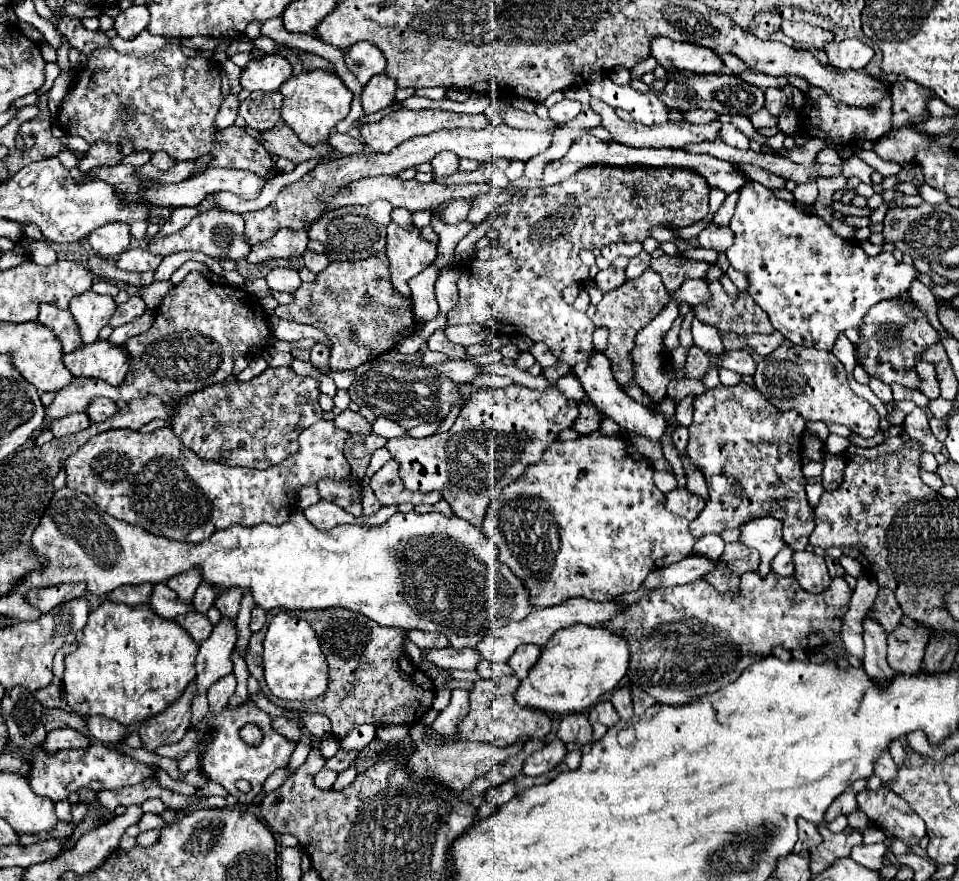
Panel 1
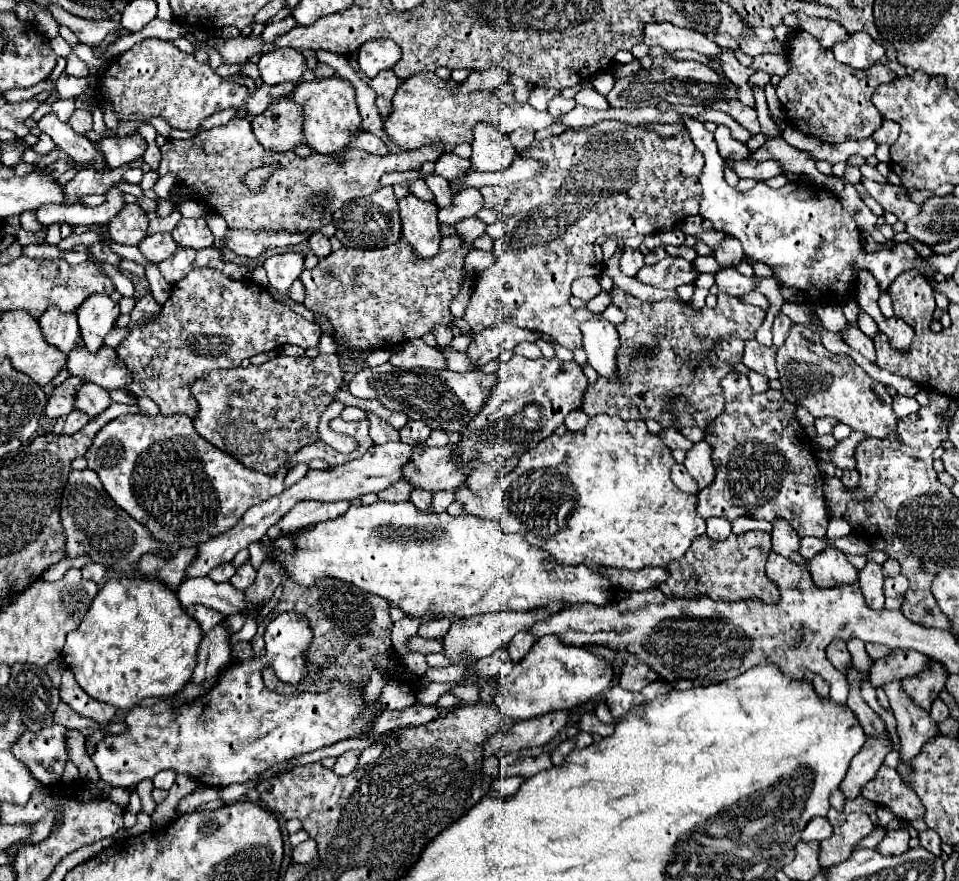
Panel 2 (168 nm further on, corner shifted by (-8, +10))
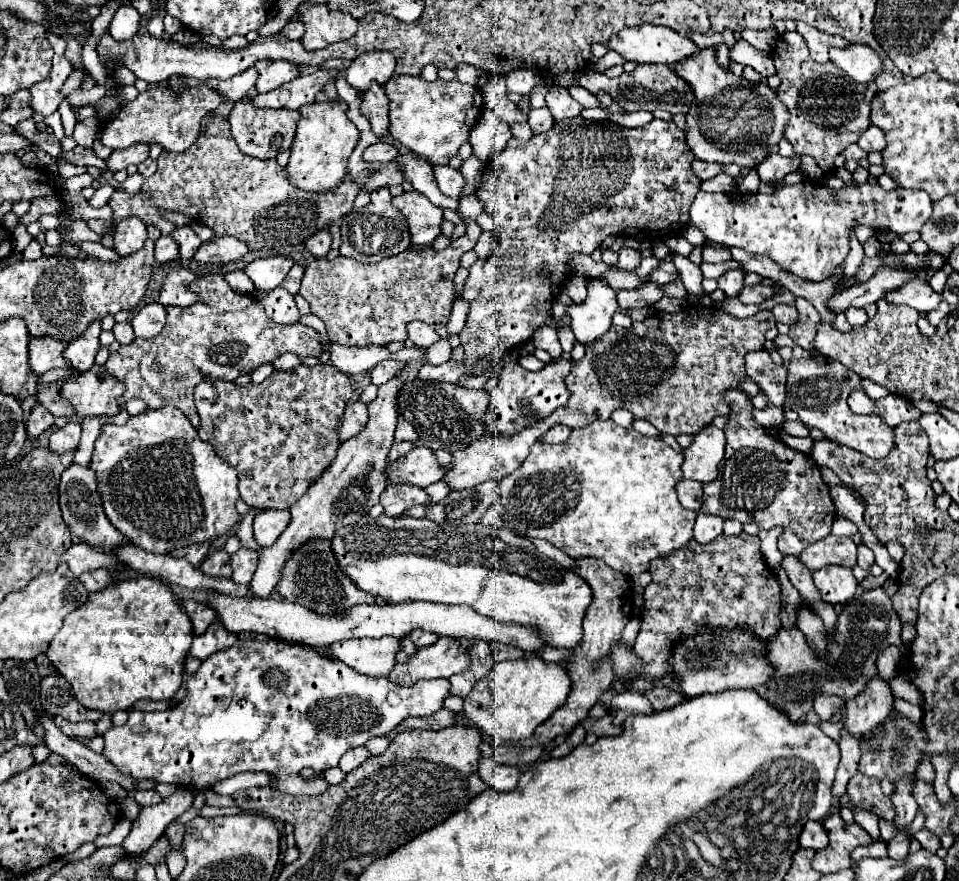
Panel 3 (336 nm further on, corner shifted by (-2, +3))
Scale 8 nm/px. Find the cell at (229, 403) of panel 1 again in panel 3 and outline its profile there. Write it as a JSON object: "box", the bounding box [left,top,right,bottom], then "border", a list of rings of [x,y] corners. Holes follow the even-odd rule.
{"box":[194,364,352,510],"border":[[[318,364],[314,368],[298,366],[288,372],[274,370],[272,376],[258,386],[206,380],[194,390],[196,408],[202,420],[198,436],[212,444],[216,454],[238,470],[238,490],[246,504],[264,510],[288,510],[334,460],[338,450],[338,420],[342,420],[342,412],[352,400],[352,392],[350,378],[332,364]]]}

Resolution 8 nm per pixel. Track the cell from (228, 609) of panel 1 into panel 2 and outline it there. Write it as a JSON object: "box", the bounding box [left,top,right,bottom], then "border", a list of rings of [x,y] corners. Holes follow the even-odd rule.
{"box":[230,561,256,591],"border":[[[248,561],[248,563],[244,563],[242,567],[236,569],[236,575],[230,579],[230,583],[236,585],[236,589],[244,591],[248,585],[252,585],[254,577],[256,577],[256,571],[254,571],[254,567],[252,567],[250,561]]]}

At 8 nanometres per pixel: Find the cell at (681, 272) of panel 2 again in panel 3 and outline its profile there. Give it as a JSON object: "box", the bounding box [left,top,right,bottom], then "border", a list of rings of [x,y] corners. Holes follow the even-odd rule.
{"box":[618,284,664,310],"border":[[[646,284],[636,290],[620,290],[618,292],[618,306],[620,310],[632,310],[632,308],[646,308],[658,302],[664,294],[658,290],[656,284]]]}

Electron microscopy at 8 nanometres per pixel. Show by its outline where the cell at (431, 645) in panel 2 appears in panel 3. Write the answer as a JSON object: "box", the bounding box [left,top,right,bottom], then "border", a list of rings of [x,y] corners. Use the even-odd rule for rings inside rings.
{"box":[328,638,400,676],"border":[[[360,638],[360,640],[340,640],[328,646],[336,660],[354,668],[366,676],[388,676],[394,666],[394,656],[400,650],[396,638]]]}

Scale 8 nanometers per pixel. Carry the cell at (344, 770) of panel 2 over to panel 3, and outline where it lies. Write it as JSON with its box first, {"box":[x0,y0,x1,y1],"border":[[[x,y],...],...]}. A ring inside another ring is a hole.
{"box":[340,746,370,772],"border":[[[358,746],[358,748],[350,748],[344,756],[342,756],[342,760],[340,760],[340,768],[344,770],[344,772],[352,772],[354,768],[358,768],[366,758],[370,758],[370,752],[368,752],[368,748],[366,746]]]}

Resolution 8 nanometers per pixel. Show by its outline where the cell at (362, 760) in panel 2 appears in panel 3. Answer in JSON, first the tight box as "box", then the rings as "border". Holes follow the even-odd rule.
{"box":[366,736,390,756],"border":[[[382,736],[382,738],[374,738],[374,740],[368,740],[366,748],[372,752],[372,756],[378,756],[382,754],[386,748],[390,746],[390,738],[388,736]]]}

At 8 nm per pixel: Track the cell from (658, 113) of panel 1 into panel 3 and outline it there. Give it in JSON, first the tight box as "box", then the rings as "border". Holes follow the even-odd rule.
{"box":[690,182,932,280],"border":[[[798,182],[792,186],[784,186],[774,196],[766,194],[708,194],[698,192],[694,198],[690,220],[696,228],[704,232],[708,240],[720,242],[724,246],[736,246],[752,254],[768,256],[778,262],[784,270],[806,278],[806,280],[824,280],[832,274],[832,270],[844,262],[850,252],[850,234],[856,226],[870,226],[874,230],[892,230],[896,234],[906,234],[912,230],[920,230],[922,224],[932,216],[930,196],[922,190],[884,190],[882,186],[872,184],[844,184],[836,194],[832,194],[826,186],[816,182]]]}

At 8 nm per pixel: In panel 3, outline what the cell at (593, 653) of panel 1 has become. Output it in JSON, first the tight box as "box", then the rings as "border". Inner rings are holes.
{"box":[464,654,570,744],"border":[[[526,654],[518,660],[498,662],[488,676],[478,680],[472,692],[464,698],[464,716],[468,716],[478,730],[492,736],[498,744],[518,742],[530,738],[534,728],[566,702],[568,692],[570,678],[562,664],[544,662]]]}

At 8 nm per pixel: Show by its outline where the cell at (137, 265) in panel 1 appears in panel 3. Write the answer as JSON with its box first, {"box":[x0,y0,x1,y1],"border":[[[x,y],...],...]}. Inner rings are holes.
{"box":[156,236,178,264],"border":[[[160,236],[156,240],[156,262],[158,264],[166,264],[166,262],[172,262],[172,260],[178,260],[178,244],[172,236]]]}

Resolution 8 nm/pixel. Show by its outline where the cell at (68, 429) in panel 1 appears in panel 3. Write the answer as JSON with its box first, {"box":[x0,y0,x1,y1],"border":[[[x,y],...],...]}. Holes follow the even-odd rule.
{"box":[50,422,80,454],"border":[[[68,422],[64,428],[58,428],[52,432],[50,436],[50,452],[56,452],[56,454],[66,454],[70,450],[76,450],[78,444],[80,444],[80,424],[76,422]]]}

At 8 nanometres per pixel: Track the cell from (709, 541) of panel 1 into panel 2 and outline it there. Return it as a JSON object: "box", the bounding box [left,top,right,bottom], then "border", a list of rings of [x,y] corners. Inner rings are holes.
{"box":[706,517,730,541],"border":[[[712,517],[712,519],[708,519],[706,523],[708,523],[708,529],[706,529],[706,535],[708,535],[708,537],[712,537],[712,539],[716,539],[716,541],[722,541],[722,539],[726,539],[726,537],[730,535],[730,521]]]}

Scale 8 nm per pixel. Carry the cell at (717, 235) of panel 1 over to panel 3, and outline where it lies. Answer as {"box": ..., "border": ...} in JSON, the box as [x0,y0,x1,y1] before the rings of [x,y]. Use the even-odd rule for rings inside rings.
{"box":[718,270,744,298],"border":[[[730,270],[730,272],[722,274],[722,276],[718,278],[718,288],[724,290],[726,296],[736,298],[738,292],[742,292],[742,288],[744,288],[744,272]]]}

